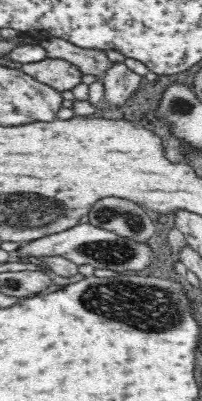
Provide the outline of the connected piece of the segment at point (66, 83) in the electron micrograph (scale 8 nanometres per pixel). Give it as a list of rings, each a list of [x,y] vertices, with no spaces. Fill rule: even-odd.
[[[50,58],[23,64],[20,70],[58,90],[58,92],[72,90],[76,84],[80,84],[80,78],[83,75],[78,68],[72,66],[69,62]]]

